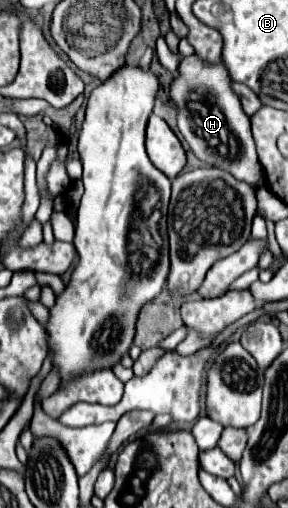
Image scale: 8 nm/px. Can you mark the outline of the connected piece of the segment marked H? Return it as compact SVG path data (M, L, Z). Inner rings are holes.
M192 54L182 58L178 76L170 84L170 98L178 108L178 130L202 162L230 172L254 188L262 184L262 168L256 156L250 118L240 106L240 98L232 90L232 78L222 60L204 62Z

